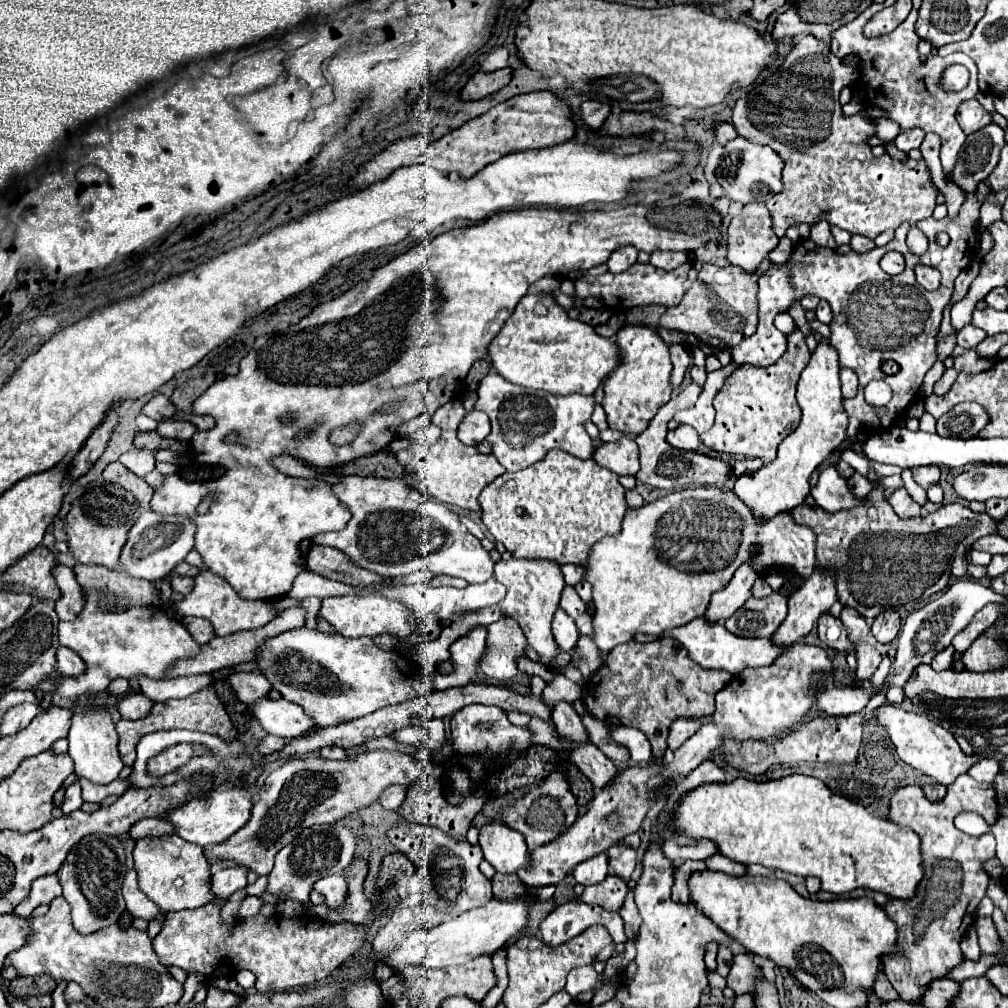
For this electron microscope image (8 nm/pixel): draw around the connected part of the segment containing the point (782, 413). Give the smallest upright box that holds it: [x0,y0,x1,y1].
[700,329,810,463]

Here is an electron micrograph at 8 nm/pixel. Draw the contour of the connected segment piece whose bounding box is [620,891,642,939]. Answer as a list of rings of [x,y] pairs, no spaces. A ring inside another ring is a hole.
[[[632,891],[626,895],[626,901],[624,901],[624,907],[622,907],[620,915],[624,919],[624,930],[628,939],[635,938],[638,934],[642,919],[636,903],[634,903],[634,893]]]

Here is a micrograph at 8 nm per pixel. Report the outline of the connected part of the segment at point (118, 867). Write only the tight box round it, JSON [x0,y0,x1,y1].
[58,835,126,935]

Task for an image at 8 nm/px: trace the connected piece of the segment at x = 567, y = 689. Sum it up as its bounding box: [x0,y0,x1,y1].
[542,673,582,709]

